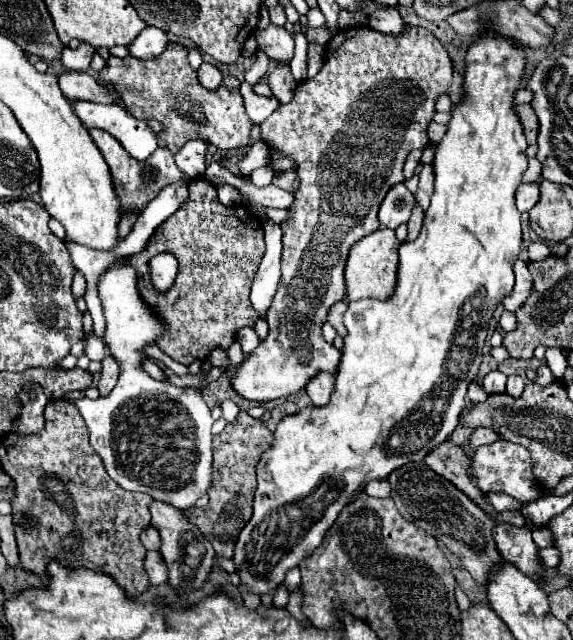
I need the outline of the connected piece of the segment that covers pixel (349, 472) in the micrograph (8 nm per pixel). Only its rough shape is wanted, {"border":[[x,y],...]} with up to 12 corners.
{"border":[[481,37],[389,299],[283,417],[255,595],[449,439],[521,253],[523,49]]}

